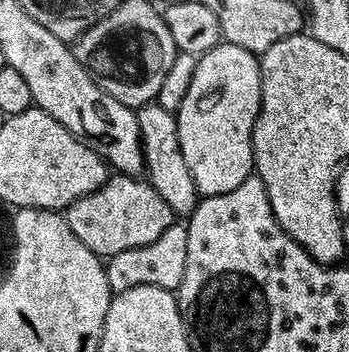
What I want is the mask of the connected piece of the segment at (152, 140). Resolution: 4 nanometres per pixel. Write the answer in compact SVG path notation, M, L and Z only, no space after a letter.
M158 101L147 102L137 107L138 127L142 137L142 164L145 177L152 188L172 208L175 216L188 216L198 207L200 195L192 172L188 172L188 163L184 161L184 152L180 148L177 113L168 108L160 108Z

